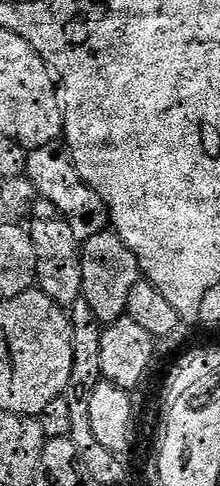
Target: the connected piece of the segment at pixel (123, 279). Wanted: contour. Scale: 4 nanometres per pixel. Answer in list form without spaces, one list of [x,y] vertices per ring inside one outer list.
[[[116,230],[97,231],[79,247],[79,262],[82,269],[81,295],[89,307],[101,319],[120,320],[127,311],[127,297],[139,278],[137,259]]]

